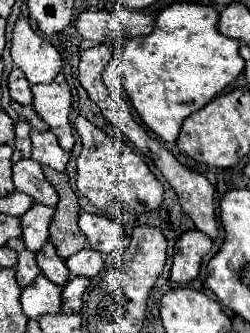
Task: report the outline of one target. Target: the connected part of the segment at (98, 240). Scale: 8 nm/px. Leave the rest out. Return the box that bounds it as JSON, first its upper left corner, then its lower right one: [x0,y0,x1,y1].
[78,212,122,254]

